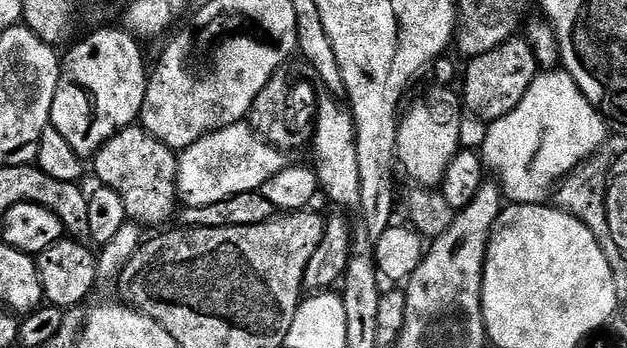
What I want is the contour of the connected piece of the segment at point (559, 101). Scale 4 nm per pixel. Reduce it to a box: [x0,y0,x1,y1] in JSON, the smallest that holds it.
[481,69,608,205]

